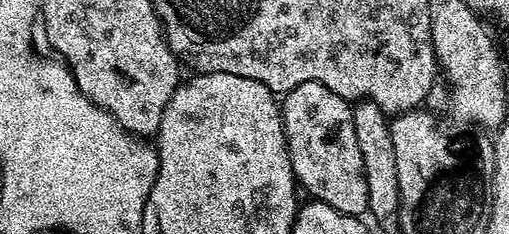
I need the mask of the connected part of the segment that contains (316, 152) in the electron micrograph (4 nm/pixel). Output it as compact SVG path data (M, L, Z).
M316 81L293 87L281 101L287 154L296 182L308 198L325 203L350 217L368 212L367 184L363 178L357 131L353 131L352 106L341 95Z

